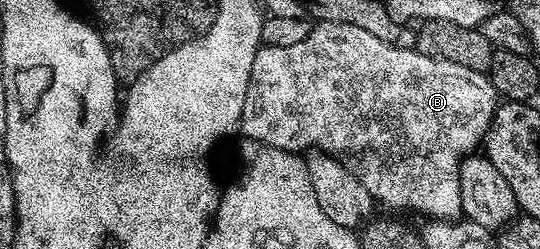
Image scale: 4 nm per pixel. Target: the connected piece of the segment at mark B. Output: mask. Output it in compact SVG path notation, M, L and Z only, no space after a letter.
M323 21L317 24L314 24L312 28L309 30L309 34L307 35L307 39L303 39L303 43L295 43L291 47L271 47L270 45L266 45L264 47L258 48L257 54L255 55L255 59L251 63L251 75L249 76L249 82L247 83L247 95L245 96L245 102L243 103L243 111L241 112L241 119L239 122L240 132L245 132L244 136L249 138L250 140L258 140L263 141L267 145L274 145L276 149L287 149L292 150L293 146L293 133L302 133L303 136L306 137L309 141L314 141L316 148L318 150L324 151L326 153L330 153L332 157L336 157L337 160L344 163L347 167L347 171L350 175L352 175L355 179L359 179L359 183L363 183L363 187L368 191L369 196L373 198L374 202L380 203L381 201L385 205L390 205L393 209L406 209L407 212L413 213L429 213L430 218L433 219L445 219L450 216L449 213L452 209L455 209L455 205L453 205L449 201L445 201L448 197L451 199L457 197L457 171L461 167L461 162L466 155L472 154L474 152L473 149L482 144L485 132L489 129L489 123L493 119L493 112L497 110L499 104L499 96L489 81L488 76L486 74L480 73L479 71L471 71L467 67L459 67L459 63L451 63L447 59L443 59L442 57L428 57L425 53L417 52L416 48L409 47L409 49L400 49L402 46L400 44L394 43L392 41L384 41L383 39L375 39L375 35L371 35L371 31L363 31L363 27L351 27L347 23L335 23L334 21Z

